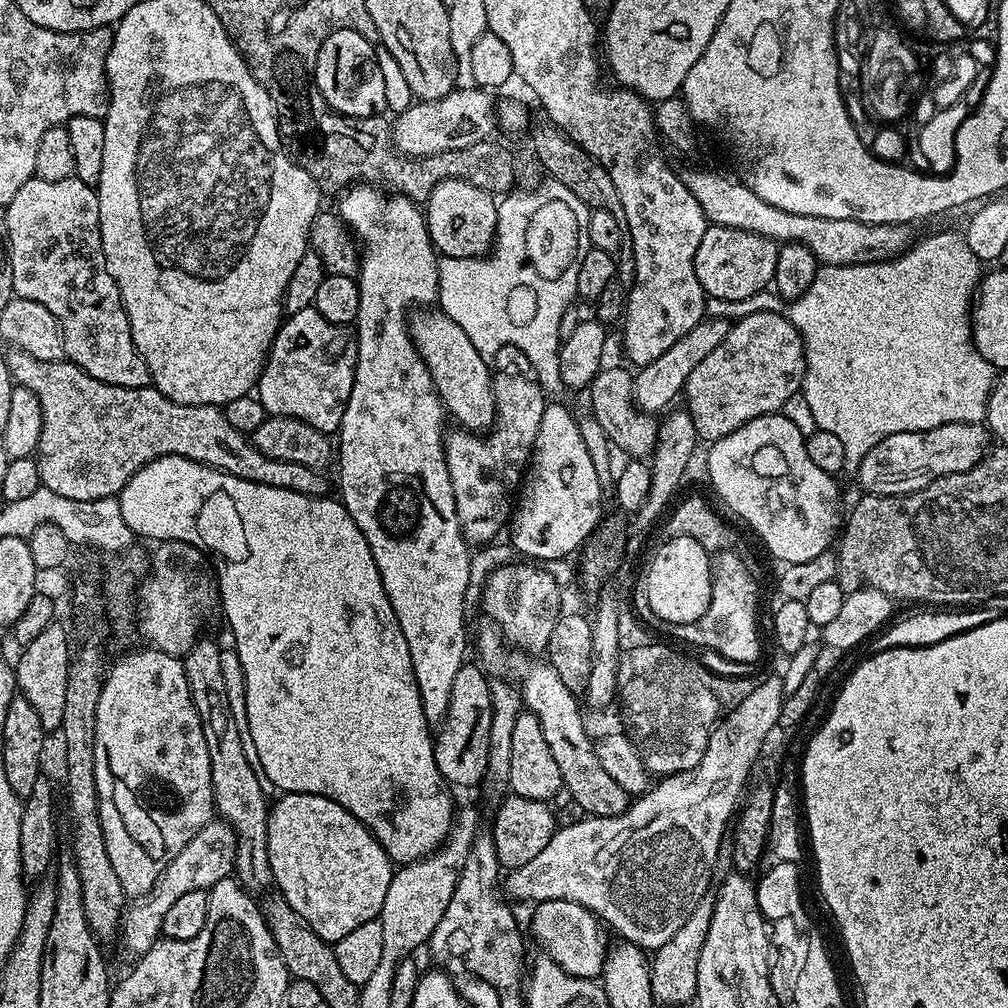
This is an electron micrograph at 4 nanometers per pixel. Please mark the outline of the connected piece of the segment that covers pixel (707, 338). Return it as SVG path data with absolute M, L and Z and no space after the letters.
M714 316L712 320L705 318L689 333L674 342L674 345L670 346L661 357L643 365L633 377L632 395L636 407L649 414L661 413L659 411L662 409L665 411L670 406L668 404L681 395L691 370L694 370L695 366L698 366L698 363L726 338L730 328L731 323L725 317Z

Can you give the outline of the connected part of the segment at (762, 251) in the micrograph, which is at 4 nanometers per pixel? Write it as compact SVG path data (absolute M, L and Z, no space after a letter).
M714 224L708 227L706 234L702 234L702 242L698 242L698 254L694 254L694 274L698 274L705 297L713 301L745 300L772 284L779 253L779 247L770 238Z

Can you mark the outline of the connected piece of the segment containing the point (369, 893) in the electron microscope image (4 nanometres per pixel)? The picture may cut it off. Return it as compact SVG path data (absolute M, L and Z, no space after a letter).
M286 792L279 798L281 800L278 801L277 804L275 801L275 803L271 805L268 813L268 853L270 854L270 870L272 871L272 878L279 895L286 898L286 902L295 910L296 916L300 919L301 924L310 926L310 930L314 930L314 934L318 934L318 938L335 942L346 938L346 934L350 934L350 930L355 930L357 926L362 926L366 922L377 919L382 910L382 904L386 902L386 890L390 890L394 865L391 858L386 854L386 850L382 850L382 846L374 838L374 834L363 822L358 818L354 818L354 814L350 814L350 810L338 806L338 802L334 802L325 796L302 794L301 792Z

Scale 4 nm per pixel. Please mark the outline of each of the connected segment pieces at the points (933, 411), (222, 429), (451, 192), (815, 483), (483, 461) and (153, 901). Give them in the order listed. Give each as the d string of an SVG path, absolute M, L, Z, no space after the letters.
M936 232L925 240L913 243L907 252L903 252L896 260L883 260L877 264L851 264L850 266L823 265L817 271L814 282L810 282L810 290L797 300L787 305L788 321L798 330L804 343L804 382L802 391L814 414L817 429L835 434L842 441L846 450L846 465L855 470L860 467L862 458L882 442L882 438L890 438L890 434L903 432L921 432L934 426L947 424L978 424L988 415L988 399L998 379L997 369L993 368L982 354L978 354L976 344L972 341L972 309L978 285L982 279L982 261L976 257L974 250L966 242L966 238L957 232Z
M12 348L7 357L13 381L21 388L34 390L34 394L38 394L38 402L42 402L42 438L34 459L41 485L54 490L54 494L62 494L62 498L90 502L107 496L119 497L126 482L130 482L139 468L163 456L190 458L199 464L217 468L219 472L229 472L231 476L246 482L258 482L262 486L278 486L282 490L294 490L307 496L329 495L328 480L323 471L264 457L245 433L234 430L234 426L226 422L223 407L215 404L179 404L166 398L154 386L123 388L103 384L98 382L98 378L90 378L90 374L67 359L43 360L17 348Z
M450 179L438 182L426 201L426 219L432 247L440 256L470 258L485 255L493 247L496 238L497 203L493 193L478 186L470 186L470 182Z
M782 414L759 416L726 434L726 438L711 441L709 448L712 449L708 452L708 476L712 479L713 490L734 515L741 516L760 535L774 559L784 560L785 565L810 562L833 547L842 528L837 477L810 462L806 438L790 419Z
M512 376L501 384L499 381L495 390L496 422L487 435L455 430L447 433L444 442L444 457L454 486L460 528L464 531L464 539L473 545L494 539L503 528L505 531L514 511L514 497L532 458L538 422L542 422L546 403L544 389L532 378L523 380L520 376Z
M213 818L208 821L206 826L202 826L202 830L198 830L198 834L194 834L194 838L190 838L190 842L186 842L186 846L182 846L182 850L168 863L168 869L156 880L155 887L148 892L148 895L133 899L127 905L122 917L122 937L124 936L125 946L133 952L133 957L139 958L143 956L146 950L150 950L152 945L161 939L162 918L166 918L170 906L174 906L174 902L178 902L178 898L182 898L182 894L190 894L190 890L213 888L218 882L229 879L233 875L235 867L236 832L225 820Z

